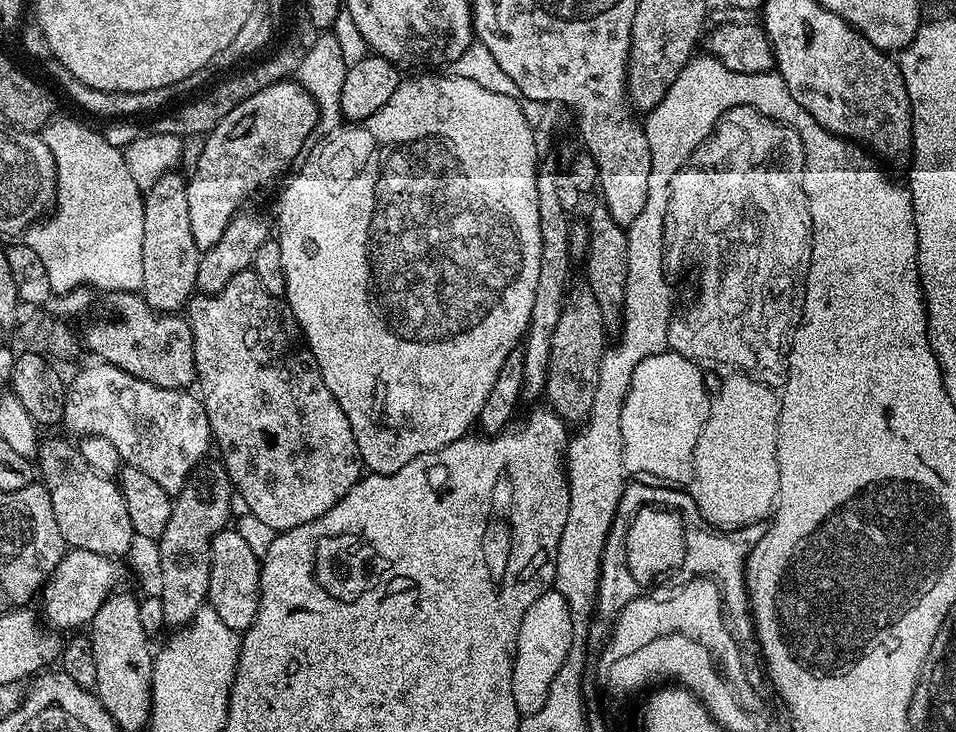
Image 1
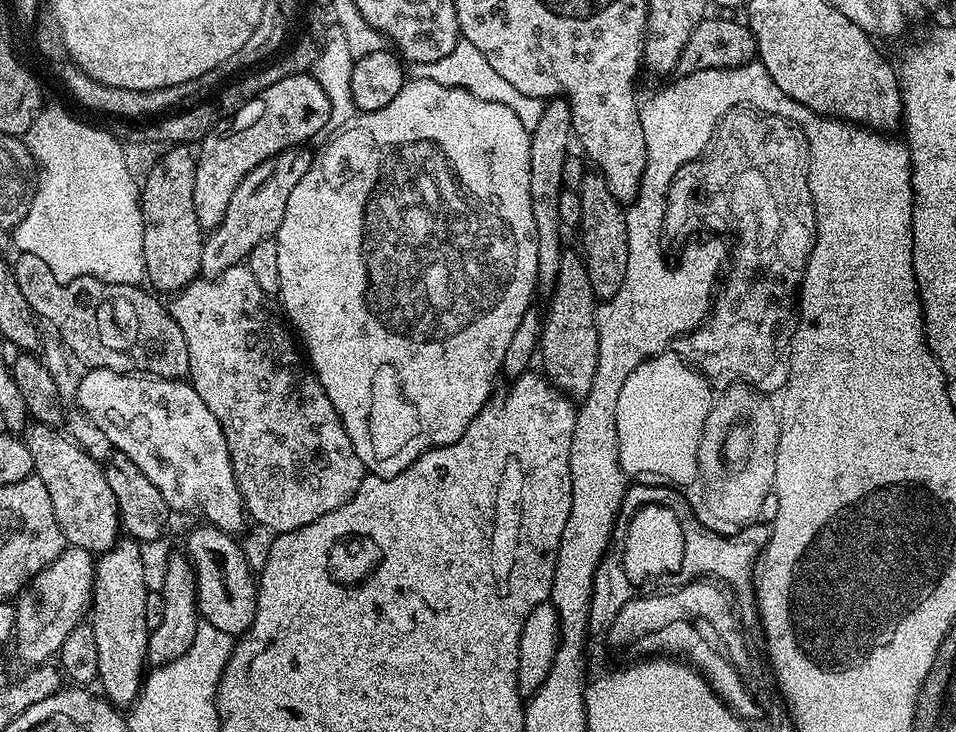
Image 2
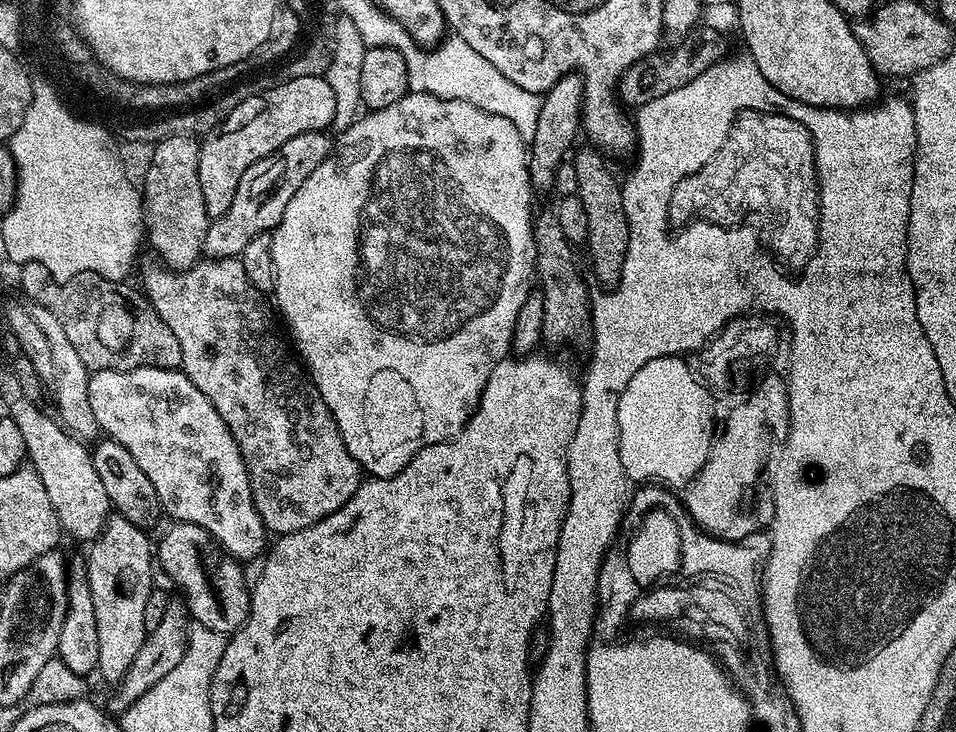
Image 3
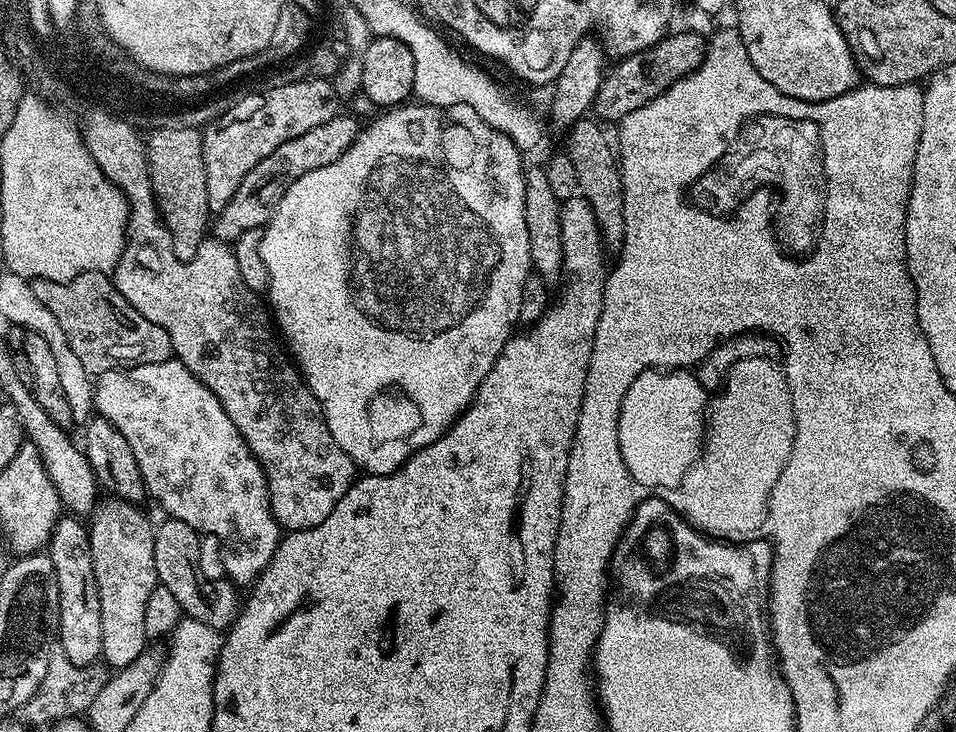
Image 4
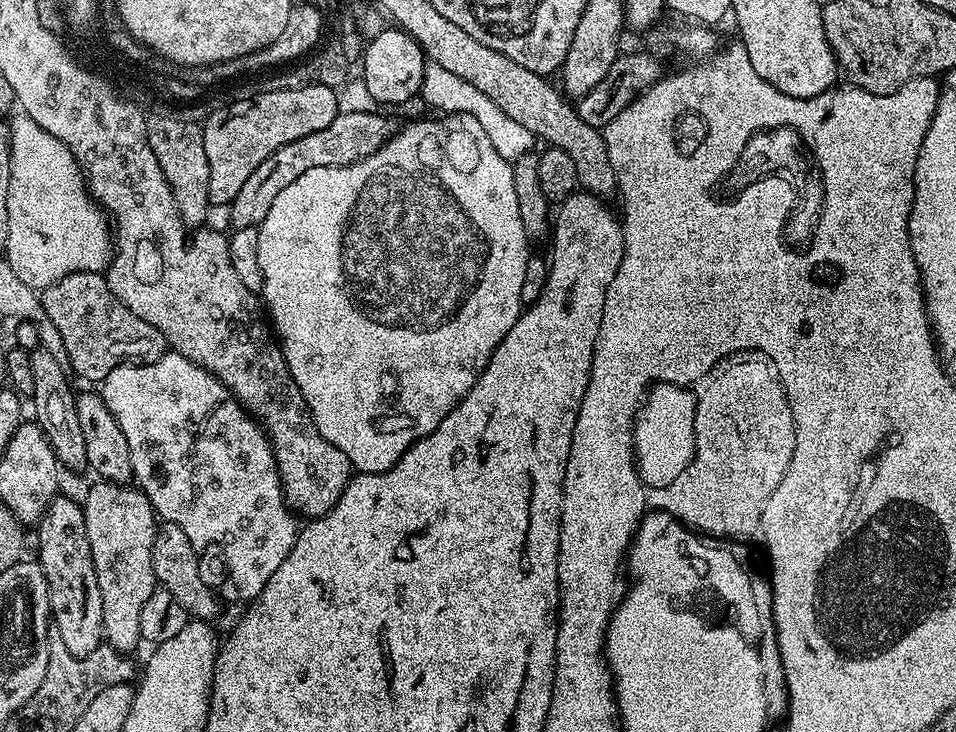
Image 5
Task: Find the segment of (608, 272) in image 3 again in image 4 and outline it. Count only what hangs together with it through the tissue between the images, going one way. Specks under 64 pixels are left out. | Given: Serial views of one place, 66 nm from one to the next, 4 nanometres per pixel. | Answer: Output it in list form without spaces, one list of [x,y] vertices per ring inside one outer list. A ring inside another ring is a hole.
[[[585,118],[567,129],[566,155],[570,162],[574,162],[574,170],[578,173],[579,195],[590,202],[590,210],[594,210],[605,249],[616,250],[624,242],[624,191],[613,141],[611,144],[607,134],[599,127],[603,128],[595,119]]]

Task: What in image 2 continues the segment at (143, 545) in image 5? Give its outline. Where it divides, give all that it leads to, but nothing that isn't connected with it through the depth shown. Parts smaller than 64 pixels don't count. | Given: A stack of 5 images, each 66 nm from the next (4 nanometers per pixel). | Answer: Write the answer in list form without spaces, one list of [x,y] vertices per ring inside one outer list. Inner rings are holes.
[[[121,538],[110,550],[99,553],[95,561],[96,577],[92,583],[90,623],[94,630],[94,642],[98,645],[96,680],[103,699],[120,710],[136,703],[146,676],[150,631],[146,626],[146,598],[150,585],[144,577],[140,548],[137,541]]]

